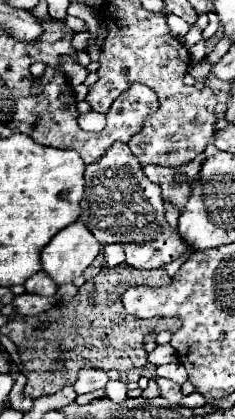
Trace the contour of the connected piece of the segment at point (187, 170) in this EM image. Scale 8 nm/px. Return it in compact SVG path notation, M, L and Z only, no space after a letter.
M192 160L184 168L162 168L150 164L142 170L152 182L158 182L158 186L162 188L164 202L184 208L190 194L190 184L194 182L194 176L198 176L198 164L202 164L202 160Z

